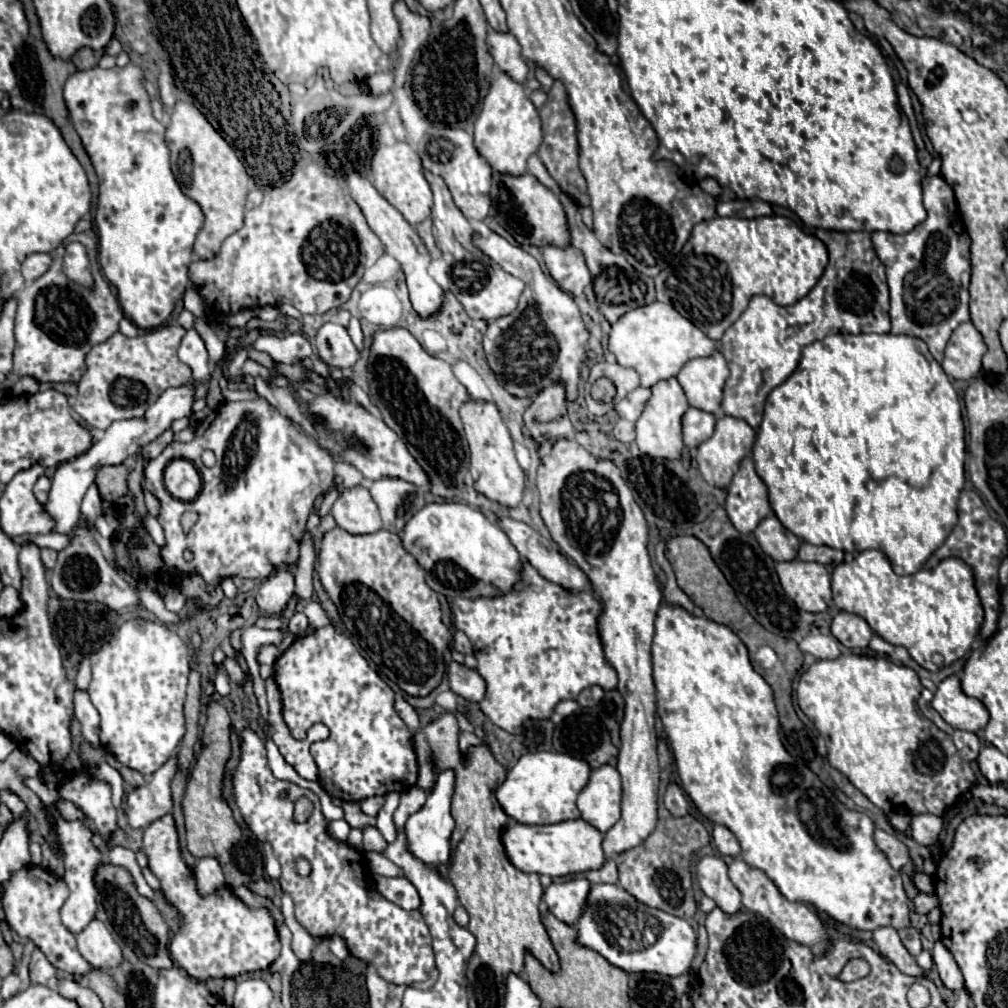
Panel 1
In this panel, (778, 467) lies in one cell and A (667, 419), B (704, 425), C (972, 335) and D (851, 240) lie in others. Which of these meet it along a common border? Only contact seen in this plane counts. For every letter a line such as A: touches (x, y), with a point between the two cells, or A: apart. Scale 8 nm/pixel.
A: apart
B: apart
C: touches (945, 373)
D: touches (801, 357)

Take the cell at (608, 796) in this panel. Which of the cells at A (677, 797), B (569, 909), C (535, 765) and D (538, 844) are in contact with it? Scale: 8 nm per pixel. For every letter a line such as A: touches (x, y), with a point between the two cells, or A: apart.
A: apart
B: apart
C: touches (579, 793)
D: touches (591, 825)

